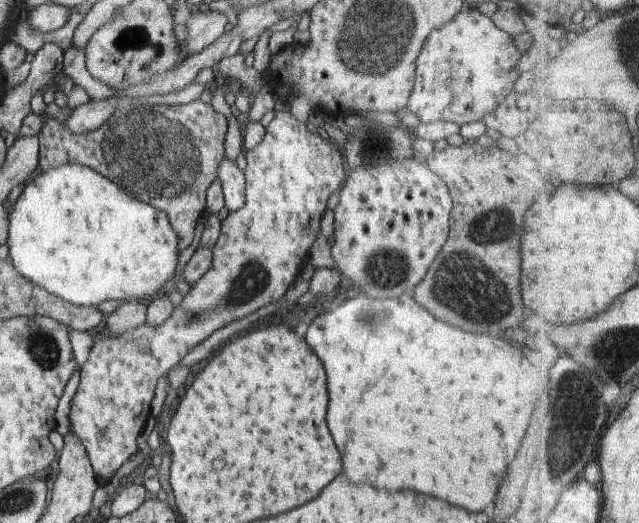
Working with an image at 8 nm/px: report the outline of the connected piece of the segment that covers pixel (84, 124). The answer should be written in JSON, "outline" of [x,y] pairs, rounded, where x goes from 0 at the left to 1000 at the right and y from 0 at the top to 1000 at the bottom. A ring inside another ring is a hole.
{"outline":[[[142,191],[116,207],[97,239],[113,254],[147,250],[166,233],[182,207],[178,191]]]}

